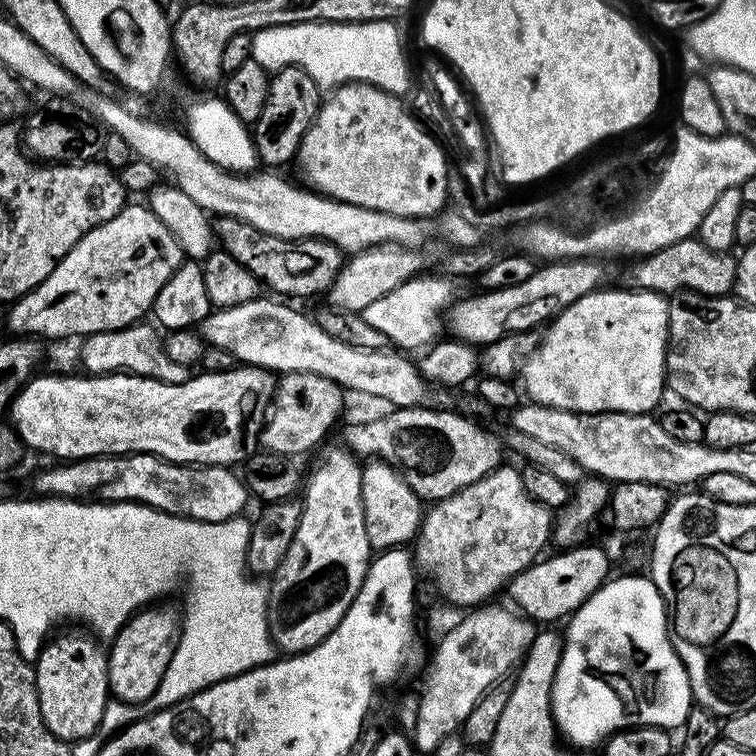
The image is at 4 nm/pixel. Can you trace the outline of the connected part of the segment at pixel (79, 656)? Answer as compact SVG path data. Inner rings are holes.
M64 632L55 636L45 643L34 661L42 718L58 739L65 742L84 740L95 734L110 701L108 652L100 649L101 641L91 635Z

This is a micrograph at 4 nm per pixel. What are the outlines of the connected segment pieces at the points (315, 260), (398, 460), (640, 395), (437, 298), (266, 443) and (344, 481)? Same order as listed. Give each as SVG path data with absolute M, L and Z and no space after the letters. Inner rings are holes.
M222 216L215 221L214 232L222 243L223 251L229 252L234 258L238 258L238 262L242 262L242 266L246 266L246 270L250 270L250 274L254 274L260 279L261 285L265 289L273 288L276 293L284 298L292 298L288 296L316 296L327 293L343 268L346 261L345 253L341 252L336 244L332 244L329 240L318 240L315 238L305 238L302 240L287 240L281 236L274 234L266 234L262 230L258 230L254 226L250 226L250 222L239 220L233 216Z
M393 407L377 420L350 425L344 432L343 443L347 451L357 457L375 458L391 464L424 502L450 498L450 494L478 482L478 478L487 472L501 467L503 460L500 459L506 456L501 437L499 440L491 436L486 429L479 428L460 412L432 407Z
M599 289L584 295L577 302L572 303L566 310L559 313L550 323L550 327L545 336L542 336L537 352L528 359L527 366L522 373L522 383L525 395L536 404L548 405L551 408L570 410L578 413L602 413L602 412L622 412L638 413L645 415L655 411L654 409L661 396L666 390L667 377L667 353L669 334L669 299L660 296L656 292L641 292L639 290L606 290Z
M420 274L396 289L390 290L384 297L378 298L376 302L370 303L370 306L366 306L362 313L364 320L370 322L370 326L374 326L374 330L386 334L388 341L397 349L427 349L441 335L439 332L440 324L442 328L442 317L451 309L457 299L458 293L455 288L457 285L451 279L440 274L426 275Z
M313 372L285 373L278 381L272 409L260 433L260 444L274 453L309 453L335 424L344 404L345 391L336 381Z
M343 447L340 448L334 449L332 456L326 457L324 464L317 466L316 480L310 481L309 479L307 481L306 490L308 488L308 493L305 494L304 500L302 499L303 524L296 531L296 540L290 542L290 550L282 558L282 562L276 567L275 572L271 573L270 576L270 587L268 589L268 630L272 634L275 647L277 649L285 648L283 651L288 654L309 652L311 648L321 644L335 630L338 622L342 622L346 610L350 610L354 598L358 598L358 590L366 578L368 565L374 559L374 549L370 546L370 538L366 538L366 522L364 521L364 507L362 506L362 482L360 481L362 464L355 455L349 454Z

